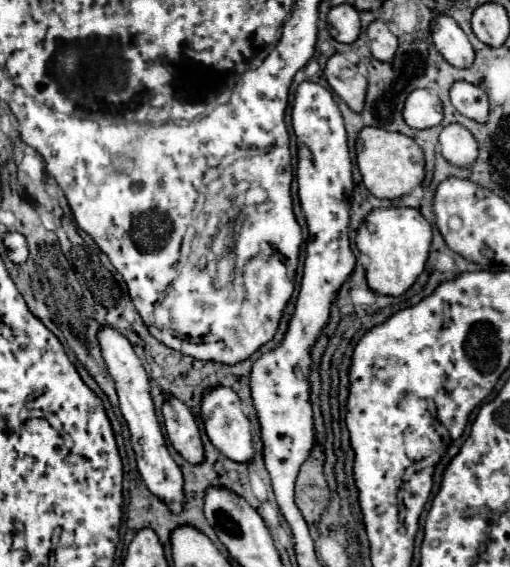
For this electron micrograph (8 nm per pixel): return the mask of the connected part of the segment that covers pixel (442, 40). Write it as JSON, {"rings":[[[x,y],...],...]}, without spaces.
{"rings":[[[436,16],[430,26],[430,32],[434,46],[452,66],[468,68],[474,62],[472,44],[468,42],[468,36],[462,32],[462,28],[456,24],[452,16]]]}

